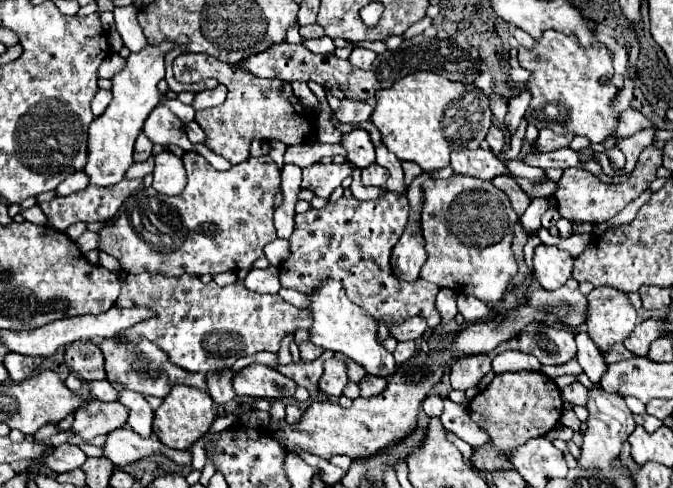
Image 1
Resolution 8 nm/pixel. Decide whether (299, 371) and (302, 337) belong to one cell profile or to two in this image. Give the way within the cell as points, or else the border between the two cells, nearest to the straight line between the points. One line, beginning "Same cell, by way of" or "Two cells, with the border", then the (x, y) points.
Two cells, with the border (301, 360), (303, 360), (303, 362), (314, 362), (318, 358), (321, 358), (321, 355), (323, 354), (324, 350)

